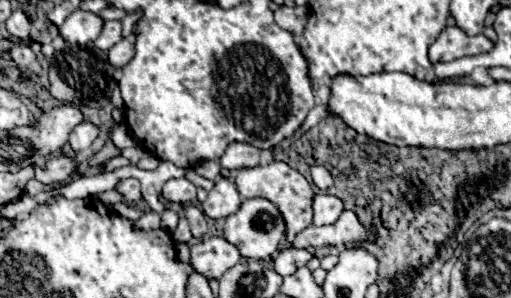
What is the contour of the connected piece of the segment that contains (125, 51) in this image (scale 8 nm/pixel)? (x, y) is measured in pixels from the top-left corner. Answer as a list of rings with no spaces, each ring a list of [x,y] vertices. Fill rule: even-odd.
[[[130,34],[126,38],[122,38],[116,46],[110,48],[108,52],[108,60],[114,68],[128,64],[134,58],[134,42],[136,42],[136,34]]]

